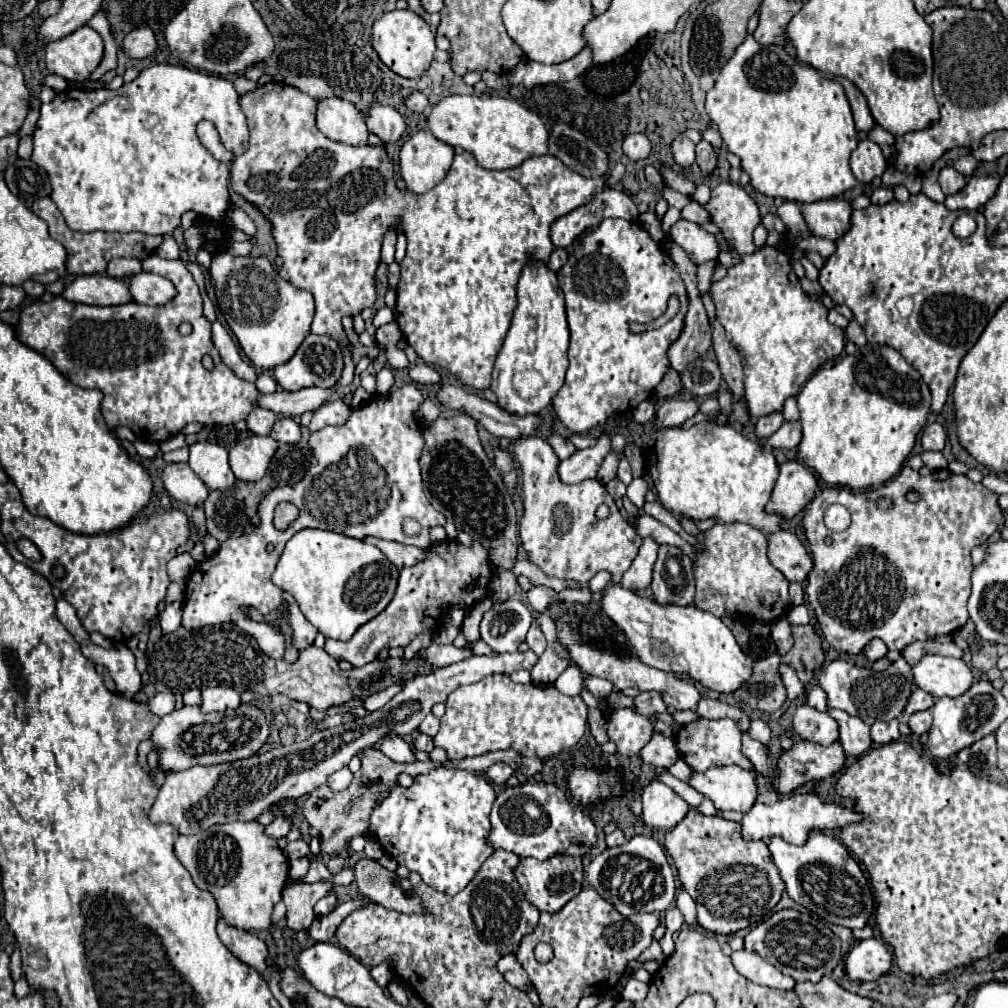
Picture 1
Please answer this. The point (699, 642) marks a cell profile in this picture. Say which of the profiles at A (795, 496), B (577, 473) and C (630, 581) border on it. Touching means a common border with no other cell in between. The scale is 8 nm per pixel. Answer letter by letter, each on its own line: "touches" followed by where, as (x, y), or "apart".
A: apart
B: apart
C: touches (628, 588)

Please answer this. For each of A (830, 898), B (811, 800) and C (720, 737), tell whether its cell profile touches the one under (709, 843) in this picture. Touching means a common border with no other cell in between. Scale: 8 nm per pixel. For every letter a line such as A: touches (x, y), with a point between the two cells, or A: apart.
A: touches (776, 866)
B: touches (749, 840)
C: apart

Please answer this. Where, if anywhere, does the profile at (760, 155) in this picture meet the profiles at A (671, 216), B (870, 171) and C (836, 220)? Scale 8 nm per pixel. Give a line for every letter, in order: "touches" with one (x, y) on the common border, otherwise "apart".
A: apart
B: touches (850, 166)
C: touches (820, 200)

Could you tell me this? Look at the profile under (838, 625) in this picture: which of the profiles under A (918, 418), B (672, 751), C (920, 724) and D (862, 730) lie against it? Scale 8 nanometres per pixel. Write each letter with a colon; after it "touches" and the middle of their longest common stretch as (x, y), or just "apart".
A: touches (871, 487)
B: apart
C: apart
D: apart

